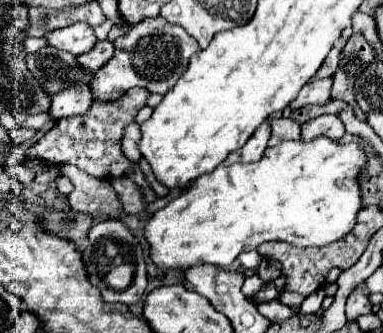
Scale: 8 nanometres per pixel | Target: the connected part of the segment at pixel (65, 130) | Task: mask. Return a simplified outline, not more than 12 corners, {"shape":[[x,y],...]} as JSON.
{"shape":[[150,94],[114,102],[56,120],[24,158],[72,164],[100,180],[124,176],[120,148]]}

